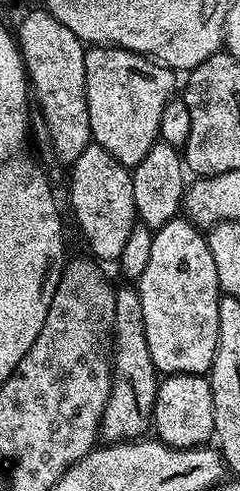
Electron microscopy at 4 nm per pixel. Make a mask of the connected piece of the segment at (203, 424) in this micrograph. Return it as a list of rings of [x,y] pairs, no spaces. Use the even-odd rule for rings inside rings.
[[[184,372],[164,375],[159,381],[159,389],[155,395],[153,432],[171,448],[198,448],[206,445],[215,434],[210,379],[206,375]]]

